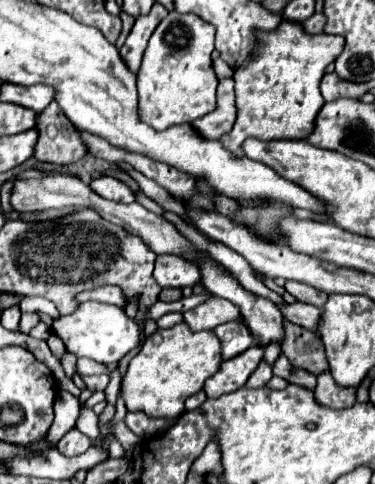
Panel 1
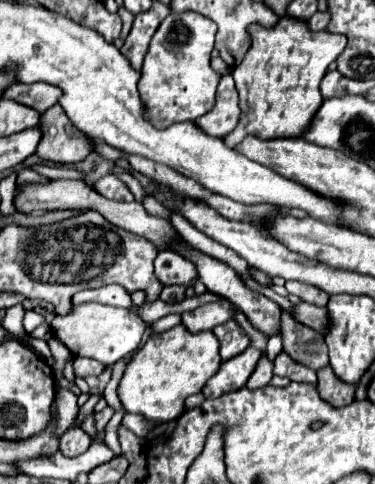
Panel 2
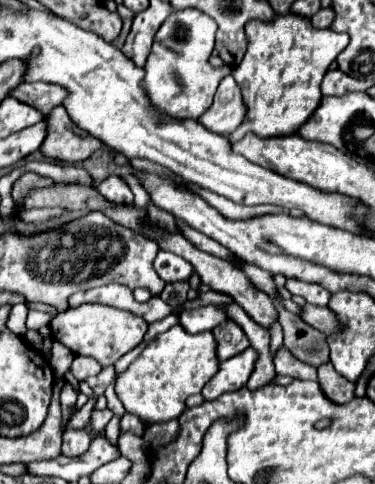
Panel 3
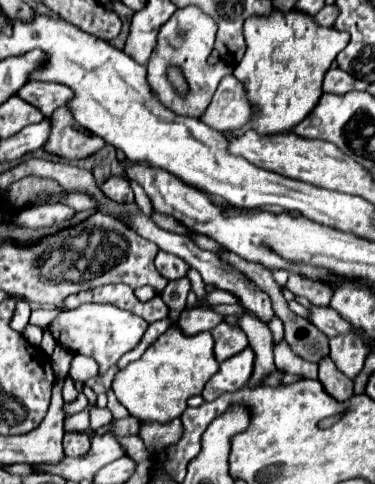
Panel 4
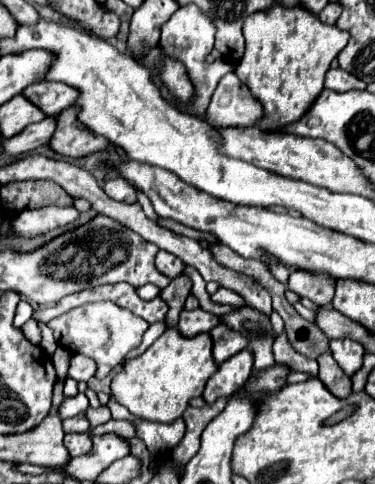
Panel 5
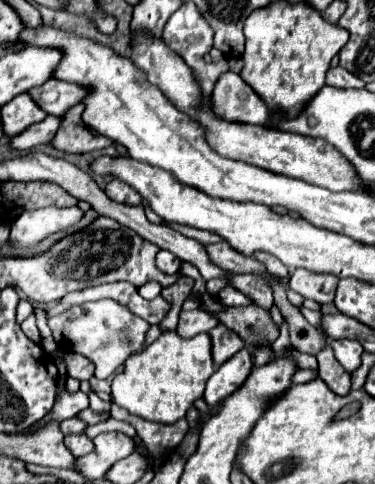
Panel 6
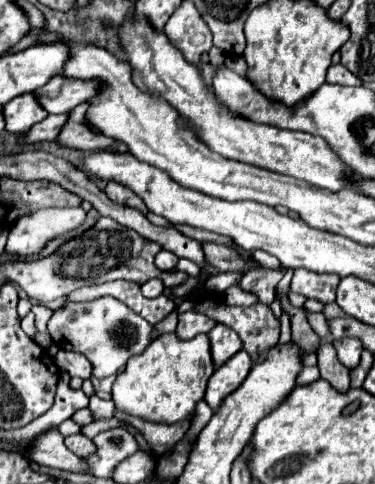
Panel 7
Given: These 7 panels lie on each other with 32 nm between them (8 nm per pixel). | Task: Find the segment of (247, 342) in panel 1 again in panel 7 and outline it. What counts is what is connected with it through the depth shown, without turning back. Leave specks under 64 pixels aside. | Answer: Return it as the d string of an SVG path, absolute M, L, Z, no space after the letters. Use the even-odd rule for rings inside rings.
M216 324L212 332L208 332L208 338L210 338L210 350L212 350L212 360L216 368L220 368L238 350L242 350L242 342L238 334L224 324Z

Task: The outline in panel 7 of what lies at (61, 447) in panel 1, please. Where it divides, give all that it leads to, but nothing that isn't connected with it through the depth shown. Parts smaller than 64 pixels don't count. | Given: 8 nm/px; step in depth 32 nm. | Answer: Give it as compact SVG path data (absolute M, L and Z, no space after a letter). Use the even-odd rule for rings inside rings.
M84 434L68 436L64 442L76 456L82 456L82 458L88 458L88 456L92 456L96 452L96 444L90 438L86 438Z

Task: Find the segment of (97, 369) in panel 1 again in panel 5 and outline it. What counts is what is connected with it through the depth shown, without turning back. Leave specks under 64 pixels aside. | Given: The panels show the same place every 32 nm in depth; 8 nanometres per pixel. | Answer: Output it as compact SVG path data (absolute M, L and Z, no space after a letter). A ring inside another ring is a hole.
M72 354L70 358L70 368L68 368L68 376L72 376L74 380L90 380L96 372L96 362L92 362L90 358L86 356L80 356L80 354Z

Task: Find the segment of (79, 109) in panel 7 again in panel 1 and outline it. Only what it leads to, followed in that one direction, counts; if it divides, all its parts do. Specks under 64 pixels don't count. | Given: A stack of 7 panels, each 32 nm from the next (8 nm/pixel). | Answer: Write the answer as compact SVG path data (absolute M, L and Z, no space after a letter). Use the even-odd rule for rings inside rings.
M52 102L44 112L38 114L38 144L34 156L40 162L52 162L56 166L66 166L78 162L88 154L82 136L76 132L74 124L64 116L60 106Z

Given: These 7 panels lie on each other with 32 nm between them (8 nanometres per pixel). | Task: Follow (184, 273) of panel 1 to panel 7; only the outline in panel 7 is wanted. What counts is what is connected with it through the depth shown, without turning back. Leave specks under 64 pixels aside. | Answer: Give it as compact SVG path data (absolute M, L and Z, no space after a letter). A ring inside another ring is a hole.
M160 250L156 254L156 268L160 268L160 270L168 270L170 272L170 270L174 270L176 262L178 262L178 256L168 252L168 250Z

